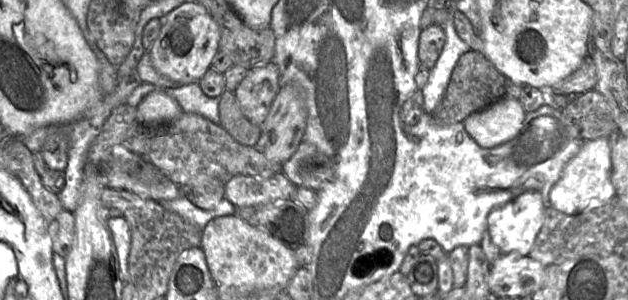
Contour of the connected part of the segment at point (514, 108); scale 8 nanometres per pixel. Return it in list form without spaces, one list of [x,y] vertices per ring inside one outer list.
[[[503,97],[487,108],[470,114],[464,128],[483,148],[494,148],[514,138],[522,128],[526,112],[519,99]]]

